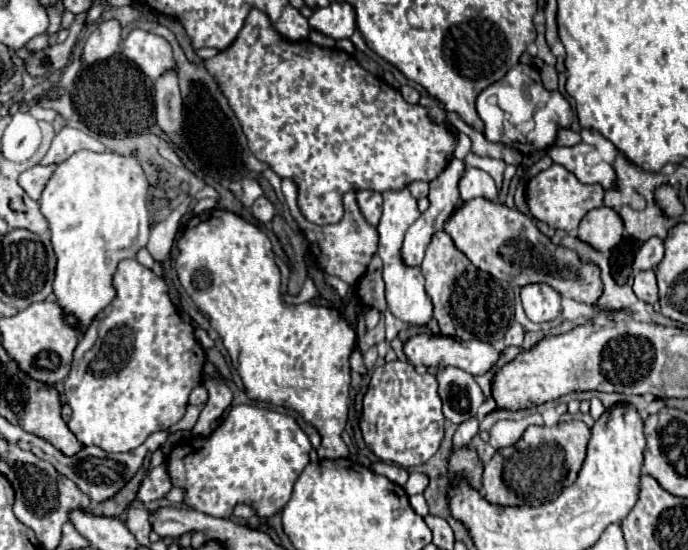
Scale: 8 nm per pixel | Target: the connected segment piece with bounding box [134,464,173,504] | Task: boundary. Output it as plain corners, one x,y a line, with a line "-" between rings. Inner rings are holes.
160,464
158,468
154,468
154,470
144,478
144,482
140,484
140,490
138,490
134,502
146,504
146,502
150,502
150,500
160,500
170,488
173,488
173,486
168,484
168,474
164,472
164,464

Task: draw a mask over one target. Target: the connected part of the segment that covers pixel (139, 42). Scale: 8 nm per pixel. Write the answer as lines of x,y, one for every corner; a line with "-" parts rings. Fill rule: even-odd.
132,30
120,42
120,54
134,62
152,80
164,74
164,70
176,68
170,44
162,36
156,36
146,30

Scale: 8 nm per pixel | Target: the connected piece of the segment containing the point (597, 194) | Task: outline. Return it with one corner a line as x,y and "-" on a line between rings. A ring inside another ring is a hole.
552,164
548,170
544,170
538,176
528,180
526,198
528,198
528,208
530,208
534,218
546,222
552,228
560,228
560,230
566,230
566,232
576,232
580,220
590,210
602,206
604,188
600,184
582,184
564,166

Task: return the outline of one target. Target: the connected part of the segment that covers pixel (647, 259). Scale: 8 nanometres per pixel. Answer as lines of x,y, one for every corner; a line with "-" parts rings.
652,238
652,240
646,240
642,244
642,248
638,250
636,258
634,258
634,268
636,270
652,270
656,268
664,258
664,246
662,246
662,240
660,238

